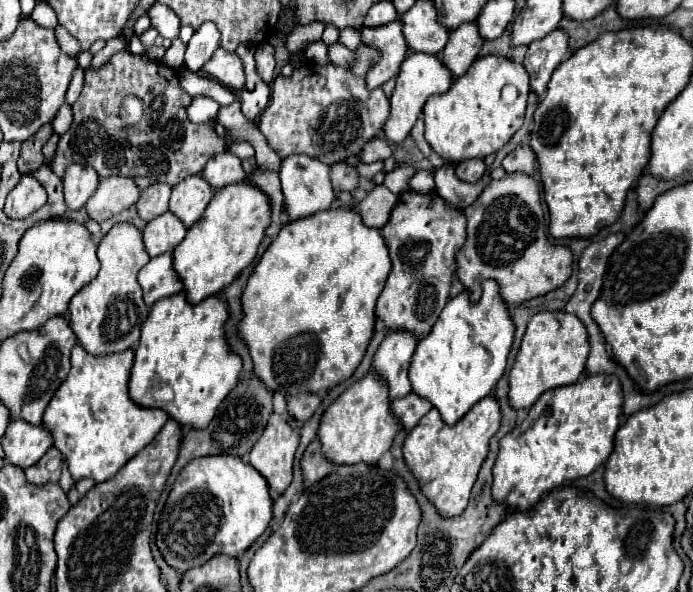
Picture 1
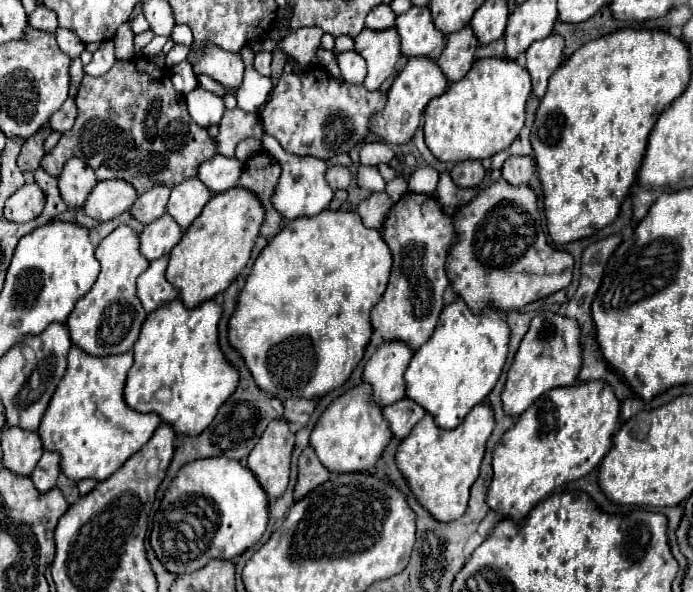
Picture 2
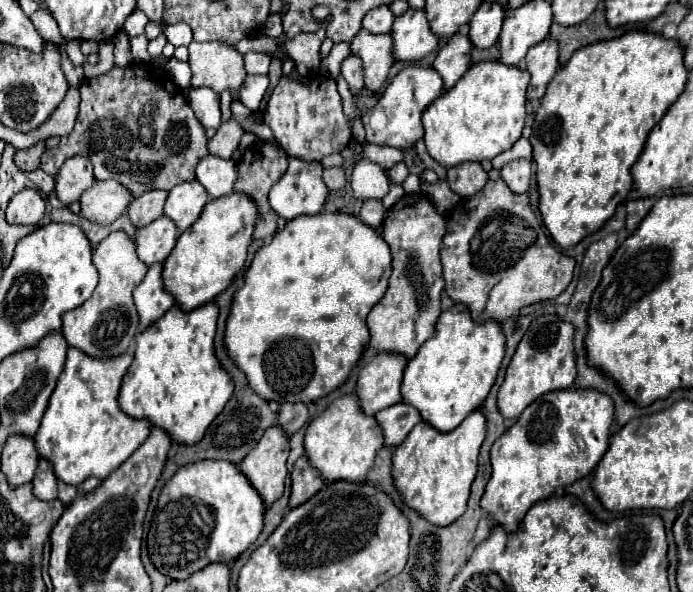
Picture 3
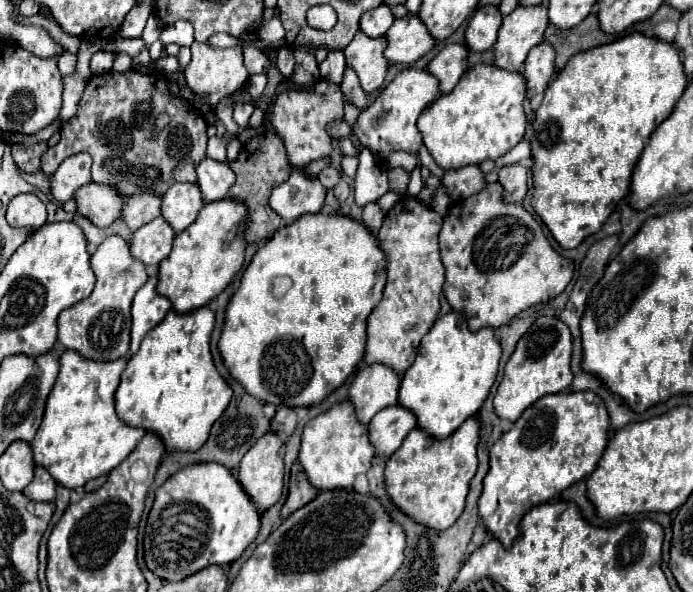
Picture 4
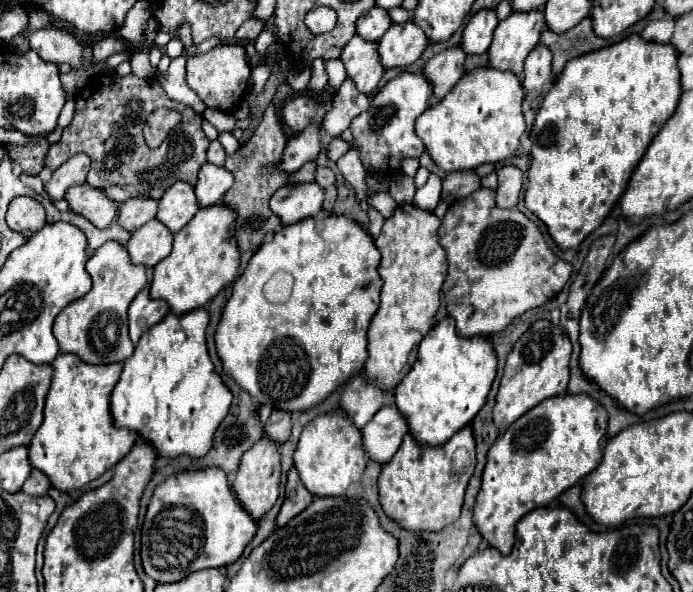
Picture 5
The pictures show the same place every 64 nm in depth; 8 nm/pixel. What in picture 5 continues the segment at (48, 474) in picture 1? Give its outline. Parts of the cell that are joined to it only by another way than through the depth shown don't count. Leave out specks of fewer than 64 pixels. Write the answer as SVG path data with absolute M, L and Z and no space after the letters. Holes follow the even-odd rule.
M32 470L32 474L30 474L30 478L24 482L24 486L22 486L22 492L24 494L28 494L28 496L46 496L48 494L48 490L50 490L50 480L48 480L48 476L44 476L44 472L40 472L40 470Z

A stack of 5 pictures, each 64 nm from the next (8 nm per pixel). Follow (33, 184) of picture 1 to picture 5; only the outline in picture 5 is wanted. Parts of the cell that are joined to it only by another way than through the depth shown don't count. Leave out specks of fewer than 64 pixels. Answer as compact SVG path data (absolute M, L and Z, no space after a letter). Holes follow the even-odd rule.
M18 196L8 206L6 222L16 232L32 234L46 224L46 212L38 200L30 196Z

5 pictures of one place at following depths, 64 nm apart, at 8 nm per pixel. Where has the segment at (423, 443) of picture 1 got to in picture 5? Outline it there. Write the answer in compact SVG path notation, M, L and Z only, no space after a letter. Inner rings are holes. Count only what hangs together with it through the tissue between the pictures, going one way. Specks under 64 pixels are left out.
M470 426L458 430L442 446L420 444L408 432L398 452L392 456L392 460L382 466L378 478L382 508L390 518L394 518L406 530L438 532L460 516L464 504L464 492L468 480L474 474L474 466L476 466L476 450Z

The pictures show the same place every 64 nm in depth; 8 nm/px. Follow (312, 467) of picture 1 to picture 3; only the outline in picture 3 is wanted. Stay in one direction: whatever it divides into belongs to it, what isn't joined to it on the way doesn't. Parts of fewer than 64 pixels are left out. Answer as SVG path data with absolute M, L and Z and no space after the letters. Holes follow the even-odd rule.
M300 456L294 464L294 472L292 472L292 494L290 494L290 508L300 506L302 502L306 502L310 496L314 496L320 488L324 486L324 482L320 482L320 478L316 478L316 470L312 470L312 464L308 462L308 458Z

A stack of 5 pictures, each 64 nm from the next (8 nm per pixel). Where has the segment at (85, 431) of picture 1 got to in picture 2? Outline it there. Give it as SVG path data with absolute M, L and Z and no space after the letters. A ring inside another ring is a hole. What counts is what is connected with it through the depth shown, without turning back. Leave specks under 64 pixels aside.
M78 346L70 348L68 370L60 380L38 428L44 450L56 450L62 456L62 472L80 482L84 478L106 480L132 454L136 454L162 424L158 414L132 410L124 400L126 374L132 366L132 352L118 356L90 356Z

